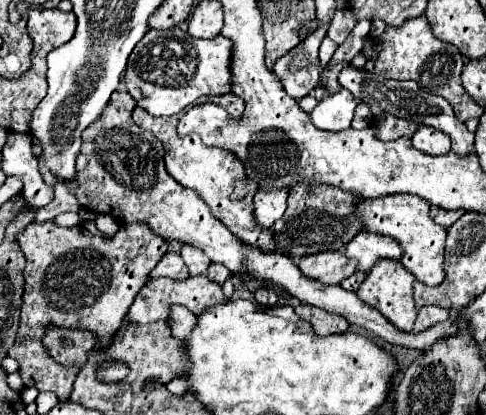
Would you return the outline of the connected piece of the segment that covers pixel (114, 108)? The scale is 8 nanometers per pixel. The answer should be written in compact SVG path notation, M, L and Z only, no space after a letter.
M114 91L108 105L104 107L104 113L100 115L100 119L96 119L86 131L84 131L84 137L82 137L82 149L80 149L80 157L76 159L76 177L72 181L66 181L70 193L78 199L80 207L84 207L86 211L98 211L98 213L106 213L106 215L112 215L118 223L136 223L136 221L146 221L158 235L162 235L164 239L172 241L182 241L182 243L188 243L192 247L198 247L206 253L206 257L212 261L212 263L222 263L224 267L228 267L232 273L240 273L240 271L246 271L248 275L252 277L260 277L262 281L268 281L272 285L278 285L282 287L290 297L296 297L300 303L308 303L308 305L316 305L320 309L326 309L330 313L336 313L336 315L342 315L348 319L348 323L352 325L360 325L360 327L366 327L370 329L372 333L376 333L378 337L386 339L388 343L394 343L394 345L402 345L402 347L410 347L410 349L430 349L436 341L440 339L446 339L446 337L452 337L458 333L458 323L454 319L446 319L444 323L436 323L432 327L428 327L426 331L420 331L420 333L408 333L408 331L400 331L396 329L380 311L376 311L374 307L366 305L362 299L356 297L354 291L346 291L342 289L340 285L322 285L320 281L314 281L314 279L308 279L300 273L300 269L296 267L296 261L292 261L290 257L284 257L280 253L266 253L254 245L248 245L244 241L240 241L236 235L232 235L232 231L216 217L212 217L208 205L204 205L204 201L198 197L196 191L192 189L186 189L182 187L180 183L176 183L168 171L164 169L164 149L162 149L162 143L152 137L152 133L146 133L142 131L130 117L132 109L136 107L136 101L130 97L130 93L126 91Z

